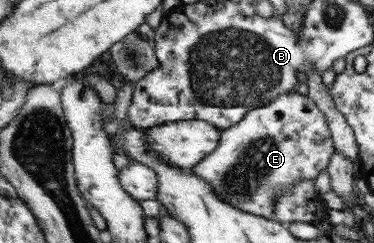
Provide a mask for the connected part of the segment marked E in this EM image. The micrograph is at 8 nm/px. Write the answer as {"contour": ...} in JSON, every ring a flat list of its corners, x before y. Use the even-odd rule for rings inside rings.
{"contour":[[295,91,279,95,265,107,249,112,245,119,235,126,222,130,221,142,217,149,199,162,194,167,193,173,211,183,213,191,221,199,225,199,225,203,241,211,275,220,277,197,305,179,317,179,328,169,335,149,325,112,309,95]]}

